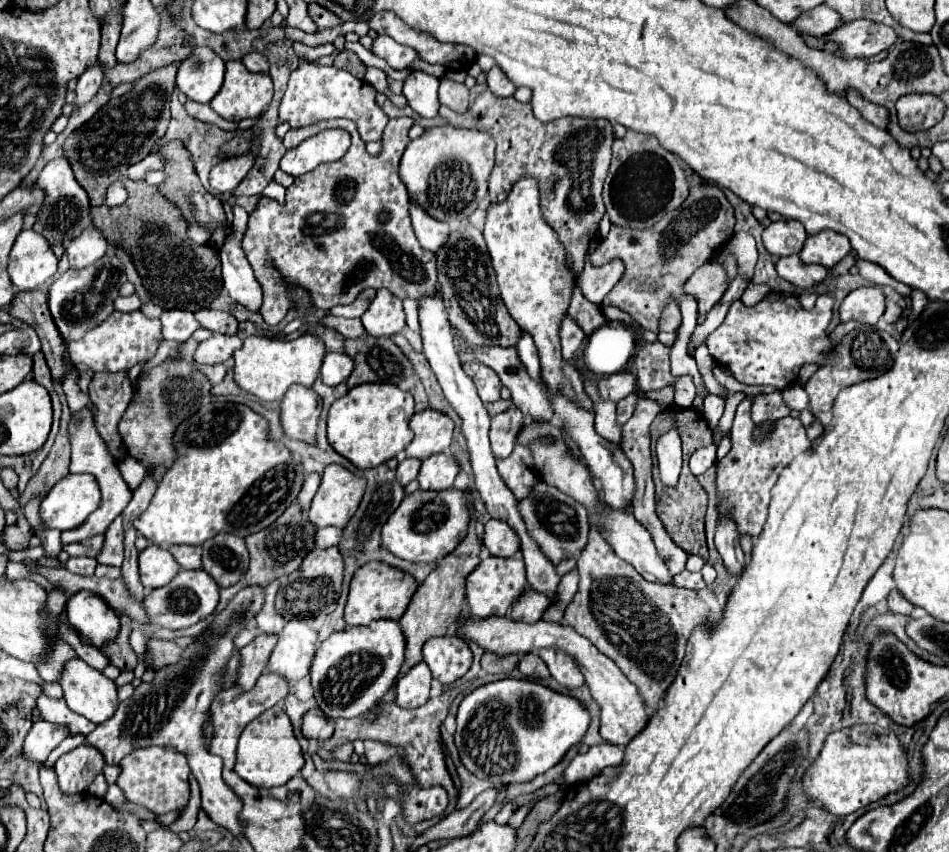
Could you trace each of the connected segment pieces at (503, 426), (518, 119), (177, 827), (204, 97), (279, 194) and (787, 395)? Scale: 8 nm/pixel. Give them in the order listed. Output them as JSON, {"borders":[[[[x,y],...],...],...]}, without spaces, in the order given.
{"borders":[[[[510,407],[508,411],[492,417],[490,443],[492,443],[492,451],[498,459],[502,459],[502,457],[506,459],[512,453],[516,439],[524,425],[526,425],[526,417],[516,407]]],[[[488,89],[482,91],[474,105],[466,113],[456,113],[448,107],[440,107],[440,115],[458,127],[476,127],[488,131],[496,141],[496,165],[490,175],[490,201],[502,203],[504,191],[510,191],[516,181],[526,175],[534,175],[540,183],[542,215],[548,225],[560,235],[560,243],[566,247],[568,267],[578,277],[584,267],[584,253],[588,249],[588,233],[598,229],[604,215],[602,185],[610,167],[614,131],[604,119],[576,119],[566,117],[552,123],[540,123],[532,115],[528,103],[520,103],[514,97],[496,97]]],[[[191,791],[187,808],[183,811],[183,814],[177,821],[169,825],[170,830],[176,834],[179,834],[183,831],[187,832],[191,830],[197,821],[197,815],[200,810],[200,807],[200,792]]],[[[196,47],[194,53],[184,59],[178,65],[178,75],[176,75],[176,87],[192,101],[196,103],[210,103],[214,95],[220,91],[224,81],[224,61],[220,59],[218,53],[214,53],[210,47]]],[[[272,181],[272,183],[262,191],[264,197],[274,199],[274,201],[278,201],[278,203],[284,203],[284,193],[286,193],[286,189],[284,189],[282,185],[278,185],[276,181]]],[[[790,385],[788,389],[782,391],[784,395],[784,401],[790,409],[796,409],[796,411],[804,411],[810,407],[810,399],[808,399],[808,393],[800,387],[800,385]]]]}

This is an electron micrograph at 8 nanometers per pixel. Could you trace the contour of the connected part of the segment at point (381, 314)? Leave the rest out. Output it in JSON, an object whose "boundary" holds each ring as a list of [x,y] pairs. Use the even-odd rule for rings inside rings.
{"boundary":[[[378,289],[372,305],[362,315],[362,325],[370,335],[396,335],[406,327],[402,301],[388,289]]]}

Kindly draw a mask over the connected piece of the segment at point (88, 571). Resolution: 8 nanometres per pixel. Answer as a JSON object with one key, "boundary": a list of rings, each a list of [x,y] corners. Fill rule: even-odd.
{"boundary":[[[70,557],[66,561],[66,569],[70,573],[76,573],[76,575],[94,575],[94,567],[96,567],[96,559],[92,557]]]}

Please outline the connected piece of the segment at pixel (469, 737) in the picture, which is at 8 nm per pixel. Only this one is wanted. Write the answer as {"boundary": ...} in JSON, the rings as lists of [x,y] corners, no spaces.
{"boundary":[[[500,679],[474,689],[466,695],[456,713],[454,745],[458,749],[462,765],[480,779],[492,783],[526,783],[536,775],[546,773],[568,753],[570,747],[578,745],[590,727],[588,709],[572,695],[552,691],[546,685],[528,679]]]}

